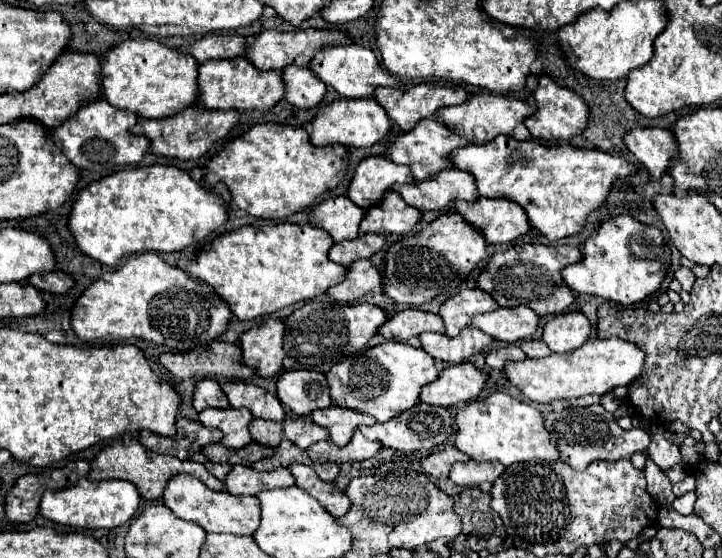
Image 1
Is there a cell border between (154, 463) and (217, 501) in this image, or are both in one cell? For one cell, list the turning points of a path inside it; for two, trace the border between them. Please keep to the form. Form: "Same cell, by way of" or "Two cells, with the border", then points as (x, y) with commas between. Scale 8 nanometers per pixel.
Two cells, with the border (163, 499), (164, 490), (168, 482), (174, 476), (180, 474), (194, 476), (194, 478), (204, 482), (210, 490), (215, 490), (216, 492), (225, 491)

